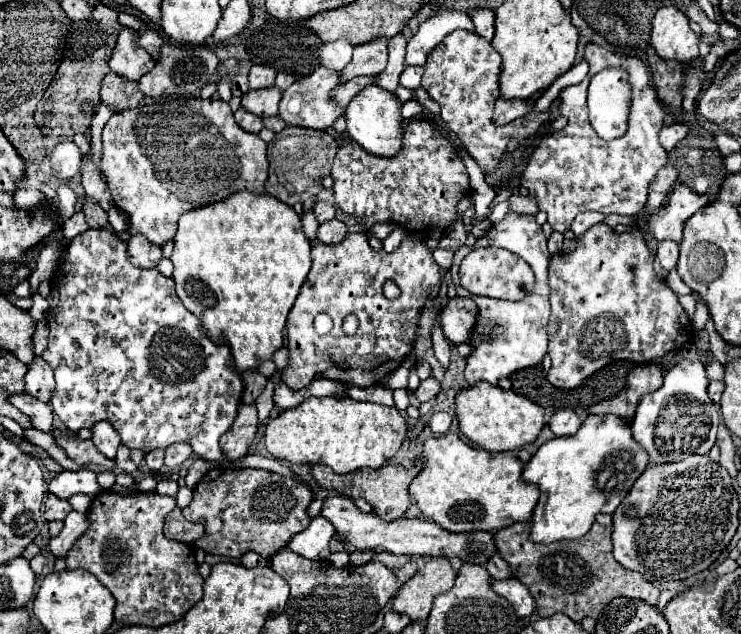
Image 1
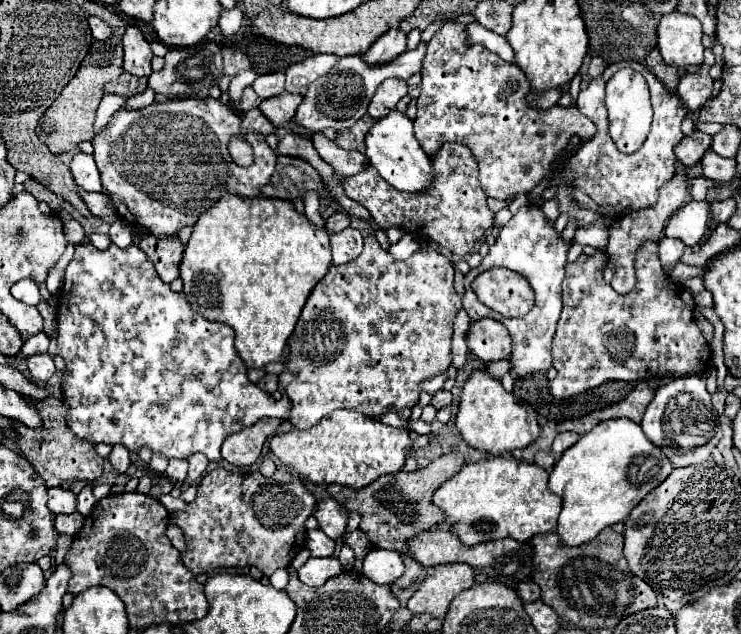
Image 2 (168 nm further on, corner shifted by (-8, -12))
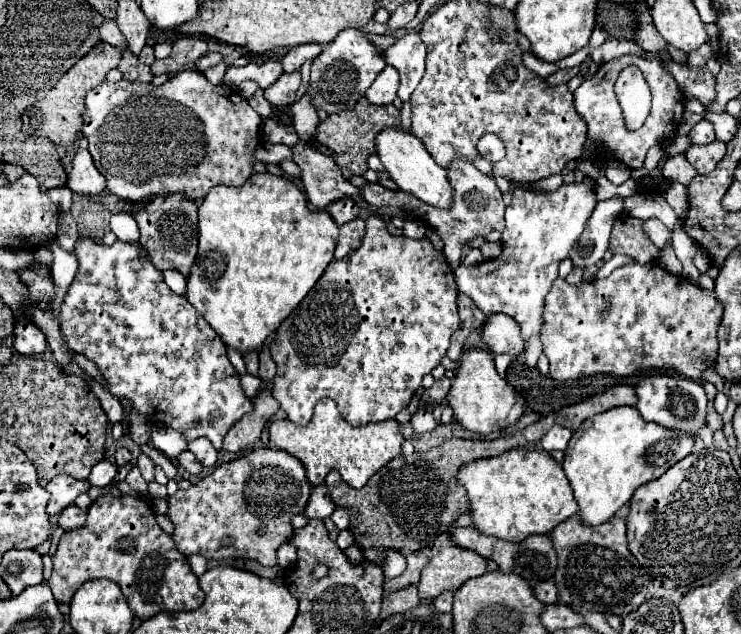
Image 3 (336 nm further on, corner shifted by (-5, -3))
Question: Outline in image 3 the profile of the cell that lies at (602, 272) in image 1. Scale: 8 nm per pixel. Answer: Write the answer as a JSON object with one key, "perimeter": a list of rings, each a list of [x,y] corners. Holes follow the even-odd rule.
{"perimeter":[[[651,261],[651,263],[629,263],[629,265],[623,265],[619,271],[613,271],[609,277],[605,279],[595,279],[595,281],[587,281],[587,283],[581,283],[579,287],[571,287],[565,279],[555,279],[549,295],[545,297],[545,309],[543,309],[543,329],[541,329],[541,343],[543,343],[543,353],[549,357],[549,365],[551,365],[551,371],[549,375],[553,379],[559,379],[559,381],[567,381],[567,379],[577,379],[577,377],[583,377],[583,375],[595,375],[595,373],[611,373],[611,375],[619,375],[619,377],[627,377],[635,371],[647,371],[647,369],[673,369],[677,371],[679,375],[687,377],[687,379],[701,379],[703,371],[709,369],[709,367],[715,367],[715,359],[717,359],[717,327],[721,323],[721,313],[723,313],[723,307],[719,303],[719,299],[715,297],[713,291],[703,291],[701,287],[693,285],[691,281],[687,281],[685,277],[681,275],[673,275],[673,273],[667,273],[657,261]],[[609,305],[609,313],[603,317],[601,311],[607,309]],[[701,355],[705,355],[705,359],[701,359]]]}

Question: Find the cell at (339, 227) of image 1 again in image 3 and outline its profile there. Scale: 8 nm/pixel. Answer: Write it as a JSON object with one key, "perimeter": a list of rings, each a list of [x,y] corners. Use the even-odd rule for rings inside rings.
{"perimeter":[[[355,219],[355,221],[341,225],[341,235],[339,235],[339,241],[337,241],[335,259],[343,259],[351,251],[361,247],[363,237],[365,237],[365,221],[363,219]]]}

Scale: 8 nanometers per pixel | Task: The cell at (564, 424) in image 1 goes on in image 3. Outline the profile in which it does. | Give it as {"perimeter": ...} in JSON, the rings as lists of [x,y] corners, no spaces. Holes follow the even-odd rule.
{"perimeter":[[[555,425],[555,427],[551,427],[551,429],[541,437],[541,447],[543,447],[545,451],[549,451],[549,453],[551,453],[551,451],[557,451],[557,449],[565,451],[571,435],[573,435],[573,433],[571,433],[569,429],[565,429],[565,427],[561,427],[561,425]]]}

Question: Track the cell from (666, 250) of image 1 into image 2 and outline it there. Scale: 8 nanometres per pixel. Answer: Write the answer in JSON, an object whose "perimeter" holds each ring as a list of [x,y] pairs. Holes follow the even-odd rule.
{"perimeter":[[[662,238],[660,240],[660,260],[664,266],[676,266],[680,256],[684,254],[684,244],[676,238]]]}

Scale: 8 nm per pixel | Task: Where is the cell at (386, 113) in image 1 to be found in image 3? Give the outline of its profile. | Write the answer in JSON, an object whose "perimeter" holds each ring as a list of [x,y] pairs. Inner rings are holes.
{"perimeter":[[[385,129],[383,133],[377,135],[375,143],[377,143],[377,155],[383,161],[385,171],[391,175],[391,179],[397,183],[399,189],[415,195],[419,201],[431,207],[439,207],[439,209],[451,207],[453,187],[447,179],[447,171],[431,159],[429,151],[423,147],[423,143],[415,135],[405,133],[401,129]]]}

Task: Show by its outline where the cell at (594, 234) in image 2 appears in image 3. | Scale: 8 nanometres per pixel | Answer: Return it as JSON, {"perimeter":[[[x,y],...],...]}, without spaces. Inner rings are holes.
{"perimeter":[[[613,197],[607,201],[599,201],[593,209],[579,243],[571,249],[573,267],[589,267],[603,259],[605,251],[609,249],[609,233],[613,227],[615,217],[623,211],[623,197]]]}

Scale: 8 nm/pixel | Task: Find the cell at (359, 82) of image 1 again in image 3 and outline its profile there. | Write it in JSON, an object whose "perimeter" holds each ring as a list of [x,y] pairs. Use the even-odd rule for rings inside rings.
{"perimeter":[[[385,67],[385,71],[379,73],[373,85],[367,89],[365,97],[377,105],[393,103],[397,97],[397,87],[399,87],[399,75],[395,73],[393,67]]]}

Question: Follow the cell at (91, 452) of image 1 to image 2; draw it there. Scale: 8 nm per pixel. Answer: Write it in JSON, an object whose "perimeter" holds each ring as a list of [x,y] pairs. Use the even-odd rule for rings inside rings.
{"perimeter":[[[44,398],[44,400],[34,400],[34,402],[36,402],[42,422],[44,422],[42,430],[32,430],[18,422],[16,434],[18,434],[20,452],[30,460],[30,464],[44,478],[44,482],[52,488],[52,486],[60,486],[64,480],[92,480],[94,482],[96,478],[100,478],[104,458],[100,458],[94,452],[94,444],[80,440],[68,428],[66,406],[62,404],[62,400],[60,398]]]}

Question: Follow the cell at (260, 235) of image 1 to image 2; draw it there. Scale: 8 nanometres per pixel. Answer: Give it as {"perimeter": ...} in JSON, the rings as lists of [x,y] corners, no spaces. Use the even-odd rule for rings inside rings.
{"perimeter":[[[226,194],[198,218],[186,246],[188,250],[184,248],[180,278],[184,282],[182,292],[188,304],[206,316],[206,320],[234,328],[236,352],[248,368],[264,368],[270,362],[278,362],[290,334],[294,332],[308,294],[324,278],[332,264],[328,232],[314,228],[308,218],[298,214],[286,200]]]}

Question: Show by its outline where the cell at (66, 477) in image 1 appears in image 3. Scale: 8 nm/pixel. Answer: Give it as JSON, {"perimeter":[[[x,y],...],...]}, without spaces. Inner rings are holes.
{"perimeter":[[[57,475],[45,485],[45,491],[49,491],[49,503],[47,503],[47,513],[49,515],[59,515],[65,507],[73,505],[73,501],[81,495],[87,493],[89,483],[87,481],[77,481],[71,479],[69,475]]]}

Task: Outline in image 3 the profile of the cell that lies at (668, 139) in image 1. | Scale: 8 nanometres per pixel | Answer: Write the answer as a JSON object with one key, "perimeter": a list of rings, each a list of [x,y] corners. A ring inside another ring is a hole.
{"perimeter":[[[703,119],[703,121],[699,121],[693,129],[691,129],[691,133],[689,133],[689,137],[693,139],[693,143],[711,143],[711,141],[715,141],[715,129],[713,129],[713,123],[709,123],[707,119]]]}

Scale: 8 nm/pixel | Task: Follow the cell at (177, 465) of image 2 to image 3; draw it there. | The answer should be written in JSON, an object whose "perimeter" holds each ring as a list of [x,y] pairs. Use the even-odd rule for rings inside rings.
{"perimeter":[[[185,451],[185,453],[181,453],[179,455],[179,465],[185,469],[185,471],[189,471],[191,475],[199,475],[201,471],[203,471],[203,465],[195,459],[195,455],[191,455],[189,451]]]}

